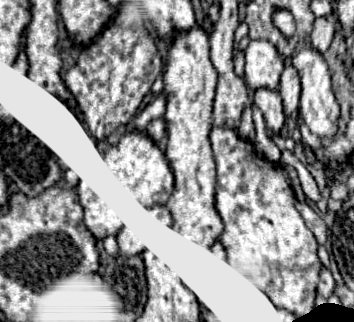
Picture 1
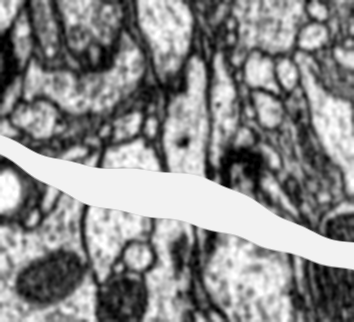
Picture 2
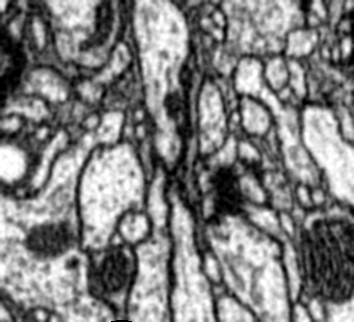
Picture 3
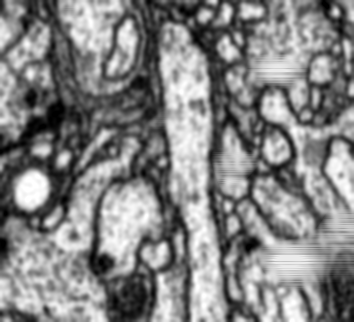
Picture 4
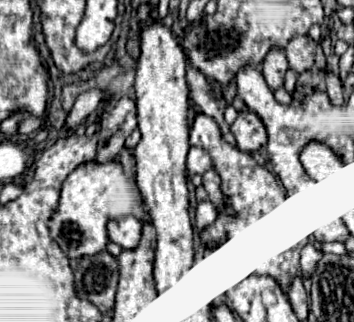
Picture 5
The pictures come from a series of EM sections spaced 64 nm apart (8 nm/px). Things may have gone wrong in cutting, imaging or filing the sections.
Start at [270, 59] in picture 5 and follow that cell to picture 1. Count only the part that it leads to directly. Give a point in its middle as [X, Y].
[290, 87]

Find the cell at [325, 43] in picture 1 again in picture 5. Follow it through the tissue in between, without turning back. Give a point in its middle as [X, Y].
[301, 54]

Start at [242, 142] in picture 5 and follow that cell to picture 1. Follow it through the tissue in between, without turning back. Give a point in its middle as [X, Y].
[270, 102]

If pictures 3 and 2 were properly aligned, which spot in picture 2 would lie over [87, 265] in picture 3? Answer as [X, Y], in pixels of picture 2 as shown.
[93, 298]

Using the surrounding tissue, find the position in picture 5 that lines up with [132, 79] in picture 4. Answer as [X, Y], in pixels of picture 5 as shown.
[105, 50]

